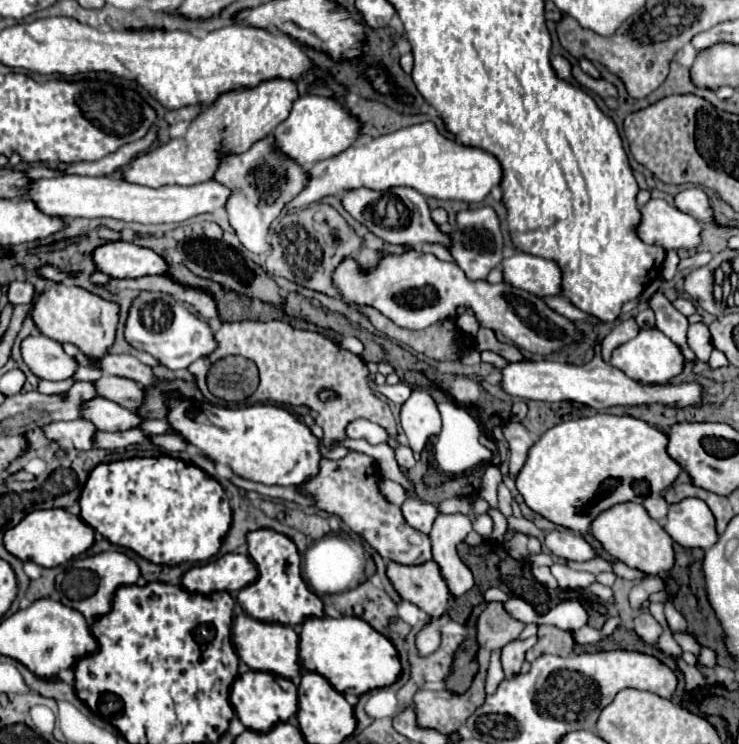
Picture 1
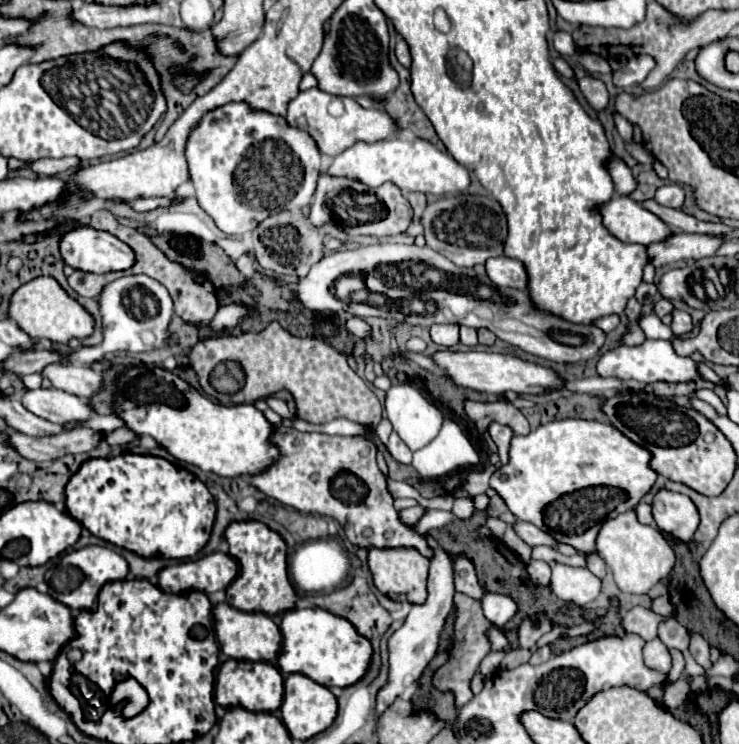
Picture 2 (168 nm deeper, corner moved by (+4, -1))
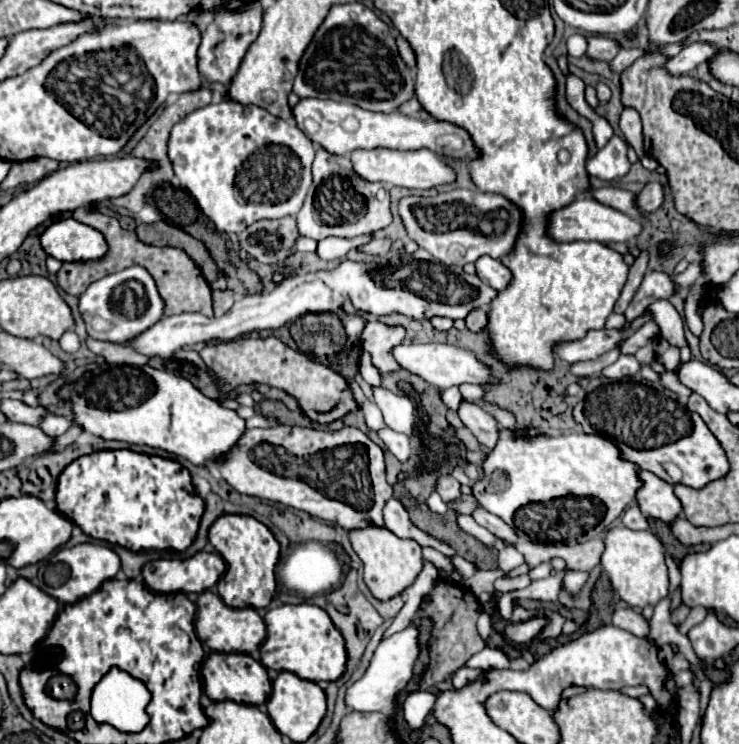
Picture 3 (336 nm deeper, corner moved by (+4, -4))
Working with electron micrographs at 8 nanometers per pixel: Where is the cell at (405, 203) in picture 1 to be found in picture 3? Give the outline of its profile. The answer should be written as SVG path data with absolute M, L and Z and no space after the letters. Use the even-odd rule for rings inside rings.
M324 149L316 151L314 167L312 167L314 183L308 189L304 207L298 213L298 229L304 237L312 237L316 241L326 237L358 237L362 233L374 233L392 223L390 211L390 191L382 183L362 181L348 157L330 155Z

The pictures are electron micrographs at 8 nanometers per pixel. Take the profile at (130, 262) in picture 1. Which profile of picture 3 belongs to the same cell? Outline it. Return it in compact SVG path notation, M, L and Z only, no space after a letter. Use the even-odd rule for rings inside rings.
M76 219L52 223L40 241L42 249L58 261L98 261L108 253L104 235Z

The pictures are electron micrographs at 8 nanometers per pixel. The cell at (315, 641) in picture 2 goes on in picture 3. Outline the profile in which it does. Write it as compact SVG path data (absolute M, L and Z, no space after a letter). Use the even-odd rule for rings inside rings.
M282 605L268 609L266 641L260 647L262 665L270 673L290 671L306 681L338 681L346 673L348 651L342 633L334 627L328 613L316 605Z

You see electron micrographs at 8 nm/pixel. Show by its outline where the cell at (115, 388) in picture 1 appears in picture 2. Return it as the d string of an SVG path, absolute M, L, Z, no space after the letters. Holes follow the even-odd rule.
M52 362L44 366L40 374L42 378L48 378L54 388L86 398L86 400L92 394L96 394L98 388L102 386L102 372L96 372L90 366L82 366L82 364Z

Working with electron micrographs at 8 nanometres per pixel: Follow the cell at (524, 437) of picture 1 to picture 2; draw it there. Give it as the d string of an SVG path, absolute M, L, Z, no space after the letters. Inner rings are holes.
M490 422L488 424L488 434L490 438L494 440L496 448L498 448L498 456L500 456L500 462L506 464L508 462L508 446L510 446L510 438L512 438L512 430L504 424L498 424L498 422Z

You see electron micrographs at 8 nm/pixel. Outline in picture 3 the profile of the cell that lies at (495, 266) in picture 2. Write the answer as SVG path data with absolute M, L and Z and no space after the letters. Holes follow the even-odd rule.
M480 257L480 261L476 261L476 273L484 283L494 287L496 291L504 291L512 281L512 271L502 265L502 261L492 257Z

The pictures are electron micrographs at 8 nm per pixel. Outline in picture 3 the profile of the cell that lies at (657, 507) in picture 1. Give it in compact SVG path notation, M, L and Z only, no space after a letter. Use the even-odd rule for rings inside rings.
M632 505L632 507L628 507L628 509L624 511L622 523L624 523L628 529L638 529L638 531L648 529L648 519L640 513L638 505Z

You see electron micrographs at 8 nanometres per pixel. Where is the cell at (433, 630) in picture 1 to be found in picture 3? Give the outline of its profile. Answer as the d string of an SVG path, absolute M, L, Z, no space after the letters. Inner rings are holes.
M410 623L404 631L398 631L380 641L368 671L360 681L348 687L346 691L346 705L352 711L382 711L394 715L396 711L396 697L406 687L406 683L414 675L414 665L420 657L420 641L418 641L418 627Z

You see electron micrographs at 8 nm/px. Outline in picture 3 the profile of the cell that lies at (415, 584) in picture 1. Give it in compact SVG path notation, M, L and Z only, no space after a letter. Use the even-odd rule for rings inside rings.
M358 529L356 533L350 533L350 541L356 555L364 563L364 583L368 585L370 593L380 601L388 601L400 595L406 587L410 587L416 581L418 573L422 571L420 545L416 541L398 539L388 529Z

